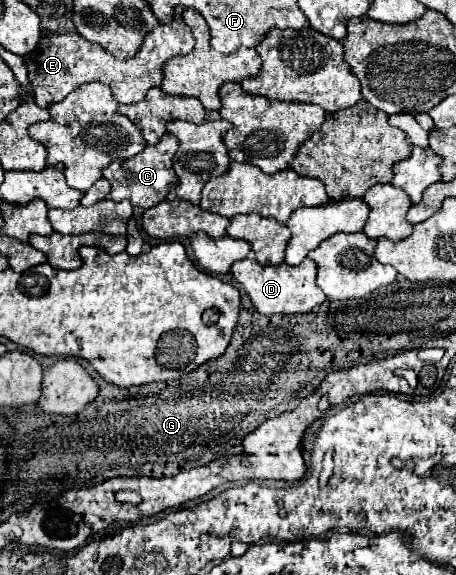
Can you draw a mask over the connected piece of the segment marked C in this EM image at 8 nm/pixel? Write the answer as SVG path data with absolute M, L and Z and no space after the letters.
M165 133L163 139L159 139L157 145L153 145L153 147L147 145L141 153L133 155L131 159L117 159L109 167L105 167L103 169L103 177L111 183L109 199L113 199L113 201L129 199L131 205L137 205L141 209L155 207L157 203L167 199L169 193L171 193L171 187L177 181L173 167L169 171L169 165L173 161L175 151L177 151L177 137L175 135L169 137L169 133Z

